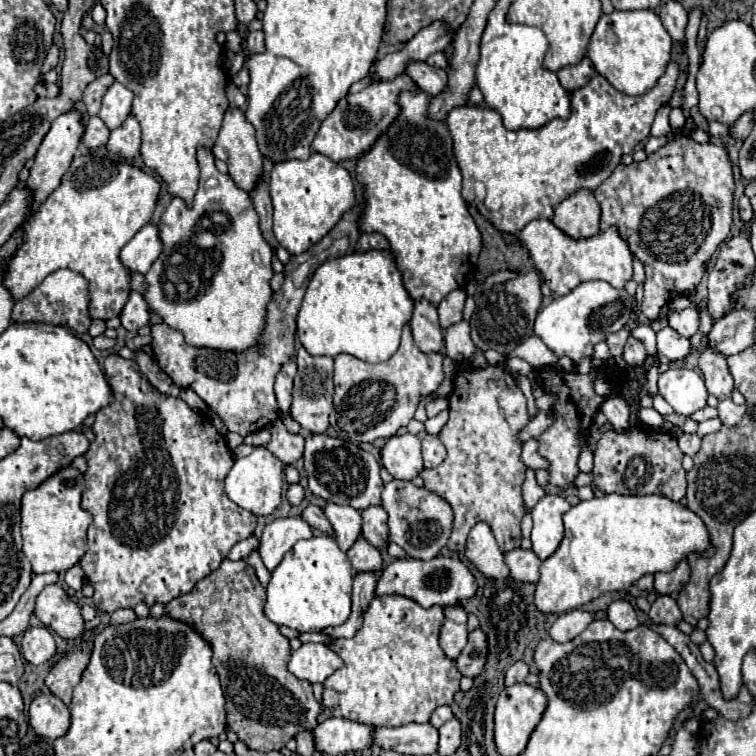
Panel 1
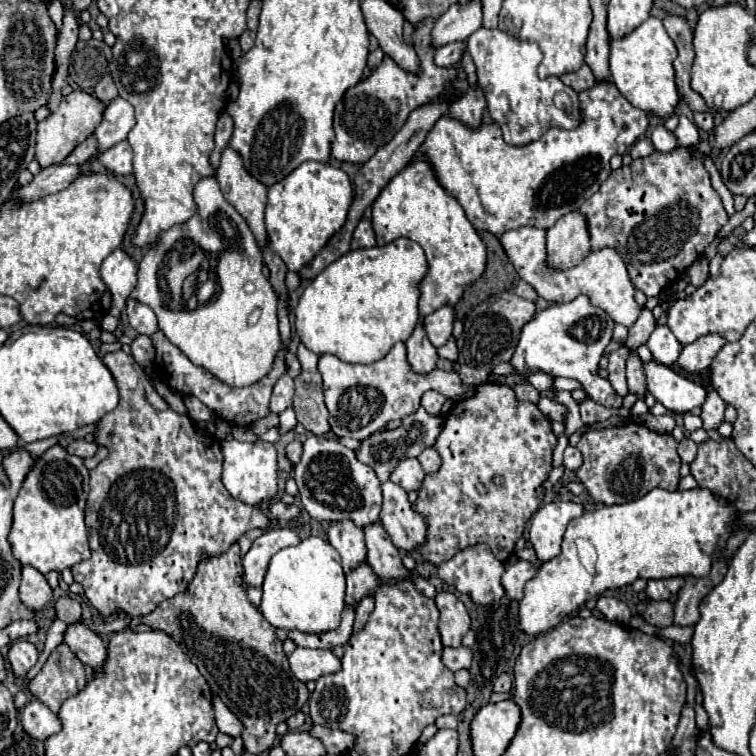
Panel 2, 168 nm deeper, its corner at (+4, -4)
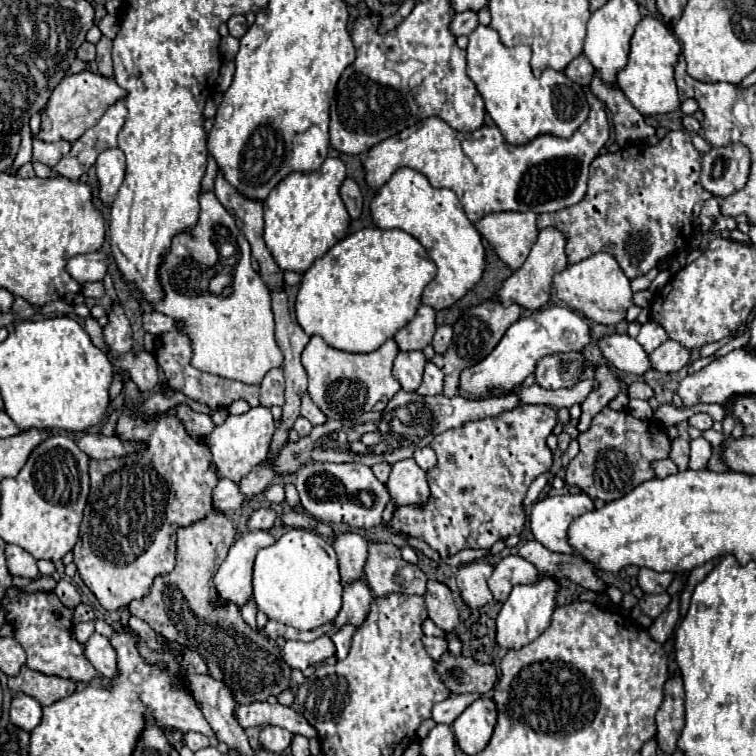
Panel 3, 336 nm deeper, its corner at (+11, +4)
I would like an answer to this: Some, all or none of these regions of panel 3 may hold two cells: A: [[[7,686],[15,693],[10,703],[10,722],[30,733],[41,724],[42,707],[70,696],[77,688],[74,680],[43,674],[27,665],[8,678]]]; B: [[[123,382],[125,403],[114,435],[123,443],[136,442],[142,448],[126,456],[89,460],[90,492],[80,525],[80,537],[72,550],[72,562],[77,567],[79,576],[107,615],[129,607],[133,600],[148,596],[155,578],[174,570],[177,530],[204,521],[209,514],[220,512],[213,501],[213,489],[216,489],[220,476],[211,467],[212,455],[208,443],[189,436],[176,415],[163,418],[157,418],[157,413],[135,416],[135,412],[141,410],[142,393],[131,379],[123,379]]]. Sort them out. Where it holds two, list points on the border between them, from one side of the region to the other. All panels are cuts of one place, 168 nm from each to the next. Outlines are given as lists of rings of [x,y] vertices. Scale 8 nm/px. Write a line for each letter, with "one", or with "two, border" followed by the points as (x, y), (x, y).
A: two, border (15, 694), (18, 692), (26, 693), (41, 707)
B: one

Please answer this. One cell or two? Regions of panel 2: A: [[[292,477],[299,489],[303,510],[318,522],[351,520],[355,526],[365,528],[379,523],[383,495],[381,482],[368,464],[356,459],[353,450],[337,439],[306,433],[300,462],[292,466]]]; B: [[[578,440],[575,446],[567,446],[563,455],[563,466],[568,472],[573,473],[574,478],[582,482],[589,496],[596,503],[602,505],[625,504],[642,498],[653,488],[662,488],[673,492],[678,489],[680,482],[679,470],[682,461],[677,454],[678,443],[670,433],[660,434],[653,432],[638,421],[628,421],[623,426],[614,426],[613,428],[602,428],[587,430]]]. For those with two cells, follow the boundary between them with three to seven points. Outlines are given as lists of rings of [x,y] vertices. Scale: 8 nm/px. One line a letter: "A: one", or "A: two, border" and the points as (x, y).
A: one
B: two, border (574, 447), (581, 454), (582, 460), (572, 472)

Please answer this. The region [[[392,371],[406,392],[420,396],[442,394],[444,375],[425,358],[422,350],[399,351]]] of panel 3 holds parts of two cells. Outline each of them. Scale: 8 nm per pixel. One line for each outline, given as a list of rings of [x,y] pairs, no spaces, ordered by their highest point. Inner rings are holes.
[[[422,350],[399,351],[394,361],[393,375],[401,383],[402,390],[416,392],[421,385],[427,358]]]
[[[428,361],[423,371],[421,385],[418,386],[416,394],[420,396],[435,396],[436,394],[442,394],[444,385],[444,375],[441,370]]]

